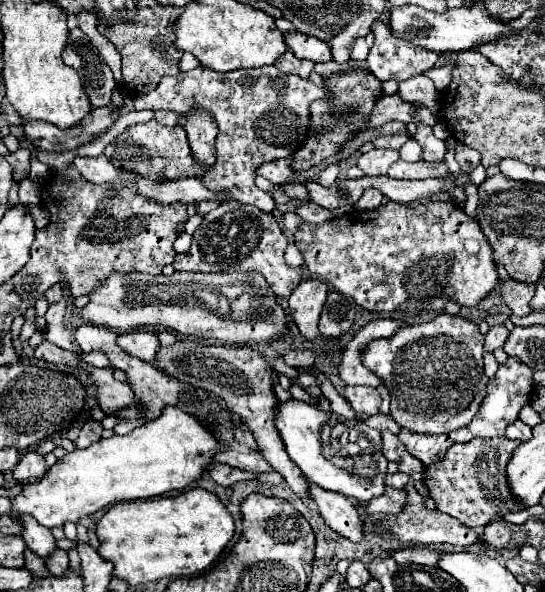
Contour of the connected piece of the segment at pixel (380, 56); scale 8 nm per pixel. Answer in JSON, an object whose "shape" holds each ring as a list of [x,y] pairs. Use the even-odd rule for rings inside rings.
{"shape":[[[382,22],[372,24],[374,46],[368,52],[366,66],[378,80],[396,78],[404,82],[412,76],[424,74],[438,60],[436,52],[424,50],[404,38],[396,38],[390,34]]]}

